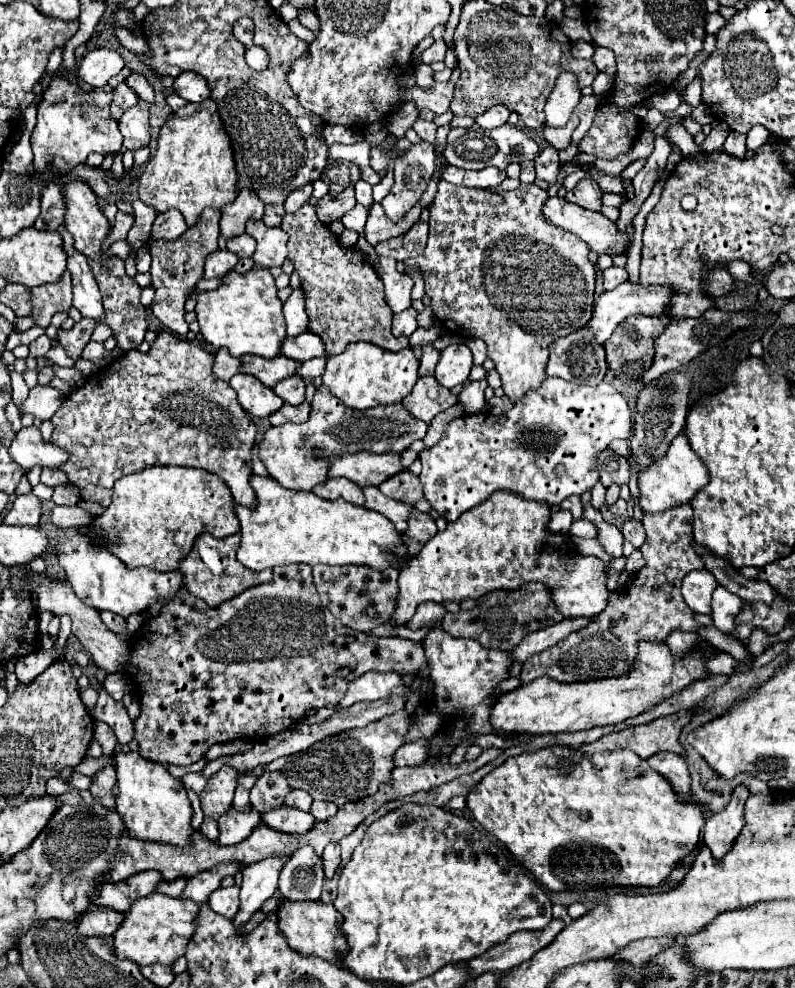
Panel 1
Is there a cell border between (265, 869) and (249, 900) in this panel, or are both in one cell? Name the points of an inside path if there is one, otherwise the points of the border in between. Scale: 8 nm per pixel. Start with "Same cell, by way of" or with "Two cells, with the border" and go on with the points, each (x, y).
Same cell, by way of (263, 893)

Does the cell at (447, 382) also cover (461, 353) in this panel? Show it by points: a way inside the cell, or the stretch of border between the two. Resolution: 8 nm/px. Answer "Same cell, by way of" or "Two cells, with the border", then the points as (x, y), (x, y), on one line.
Same cell, by way of (462, 371)

